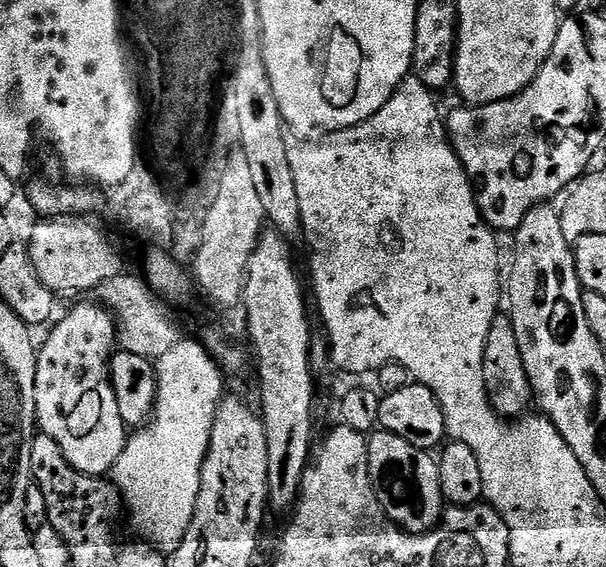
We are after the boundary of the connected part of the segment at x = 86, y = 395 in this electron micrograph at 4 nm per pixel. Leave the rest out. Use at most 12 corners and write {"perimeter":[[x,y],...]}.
{"perimeter":[[99,303],[36,357],[36,423],[71,468],[111,473],[129,429]]}

